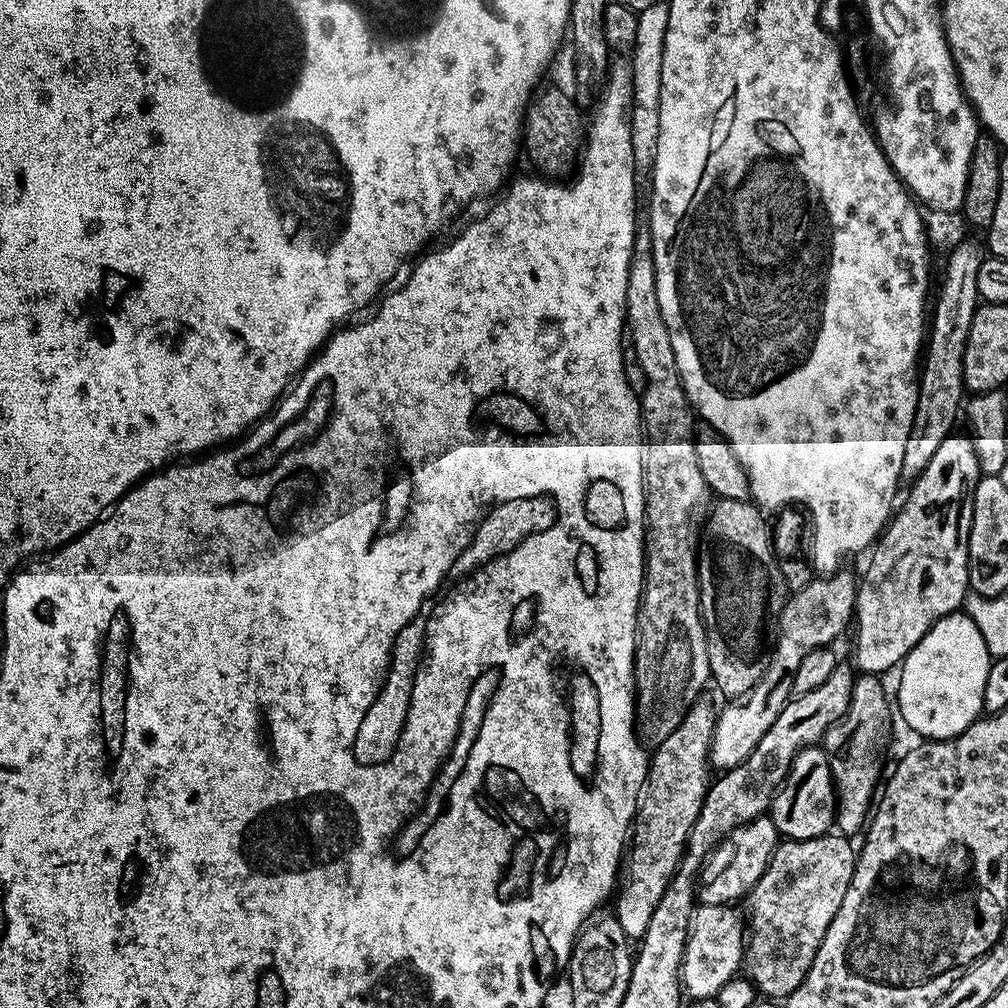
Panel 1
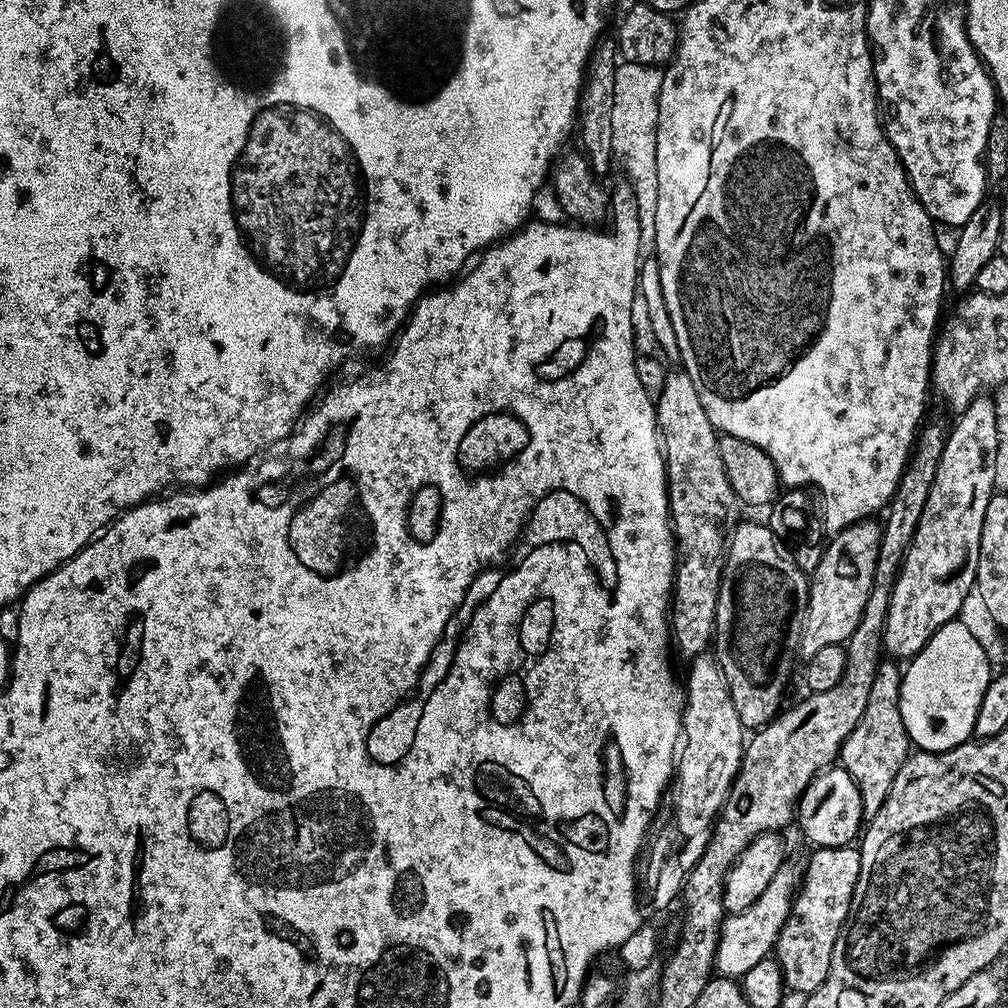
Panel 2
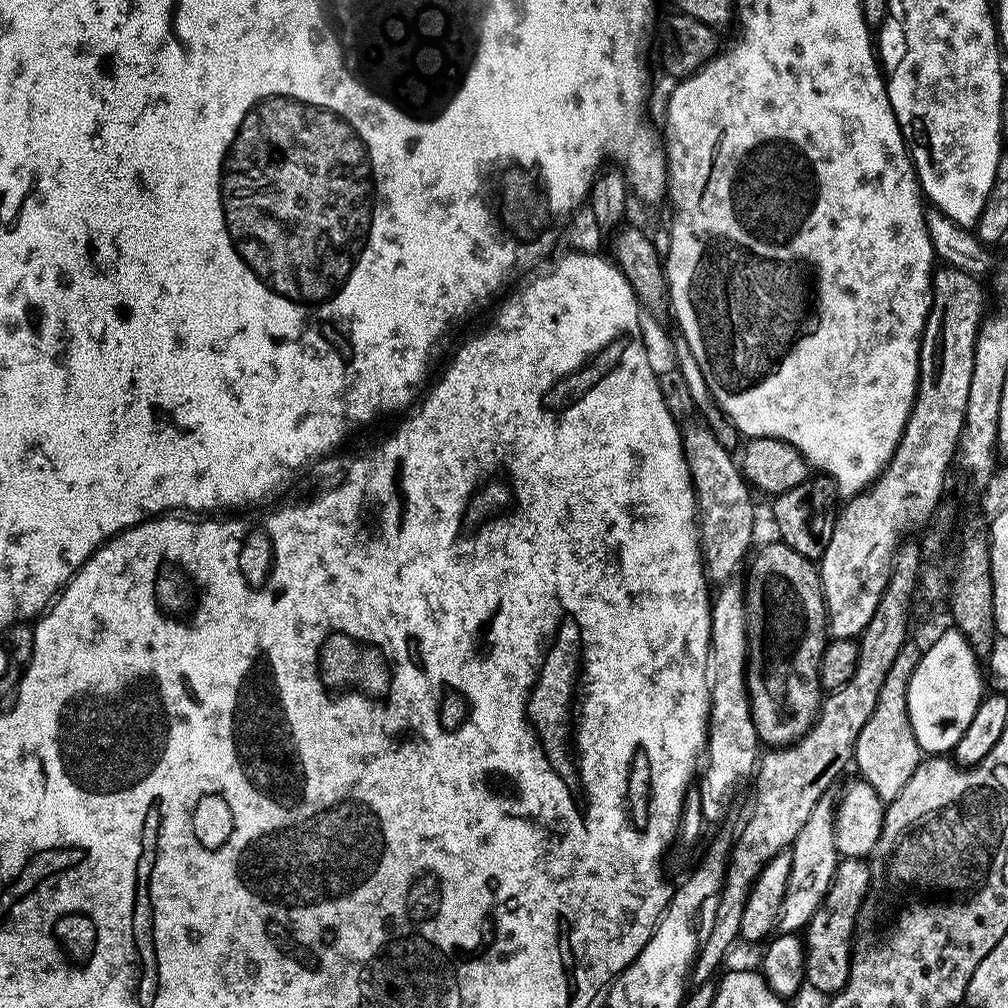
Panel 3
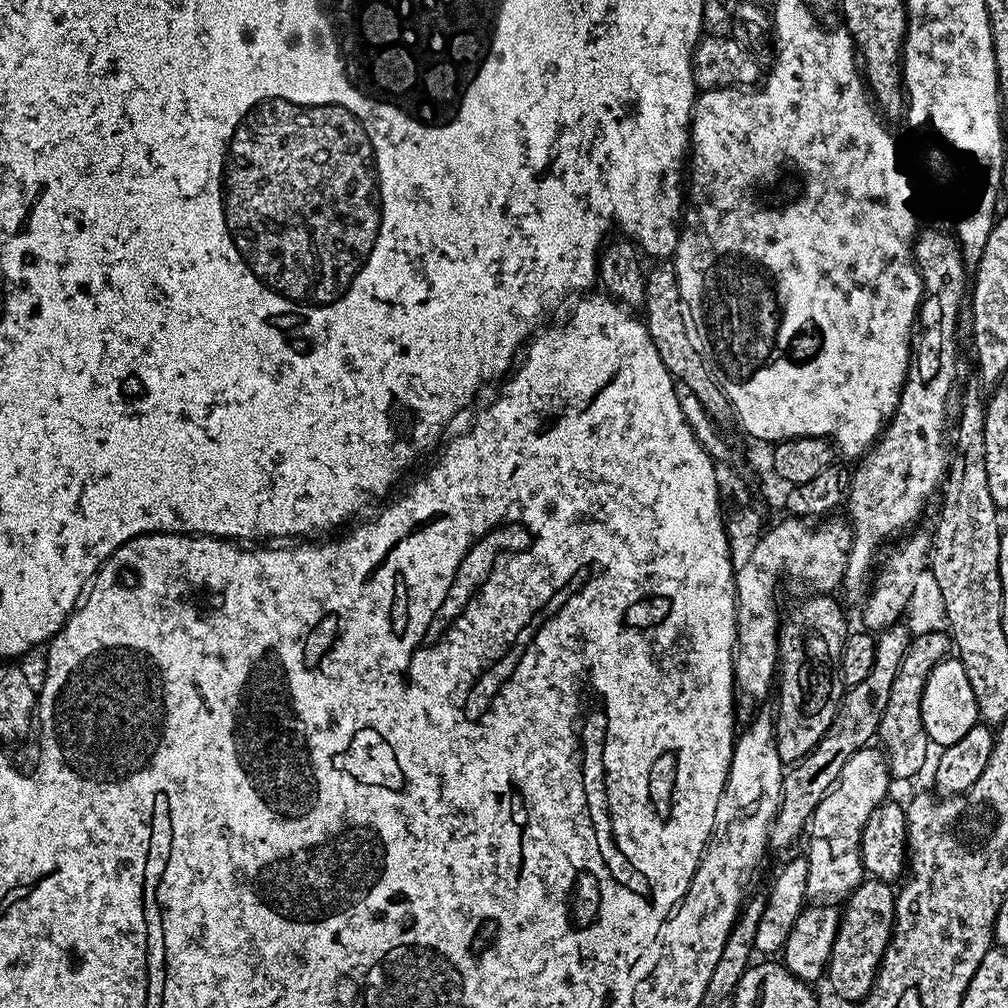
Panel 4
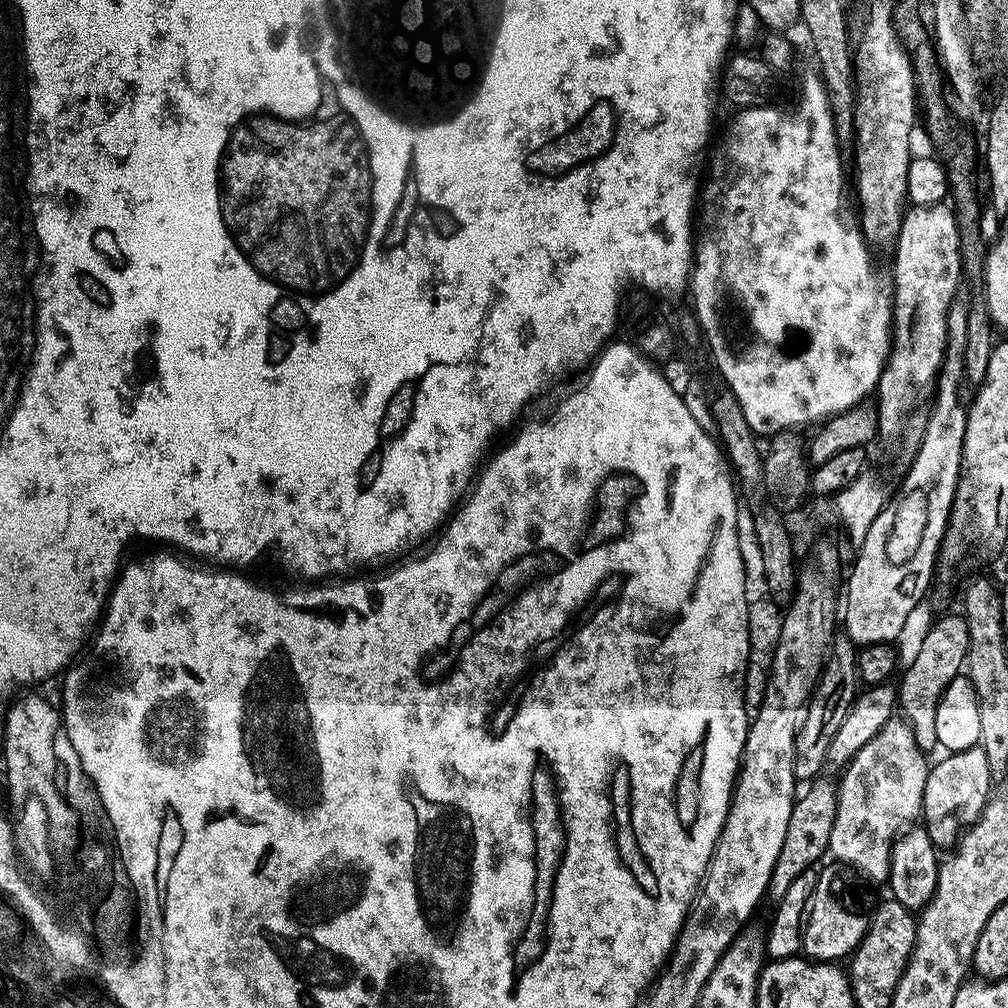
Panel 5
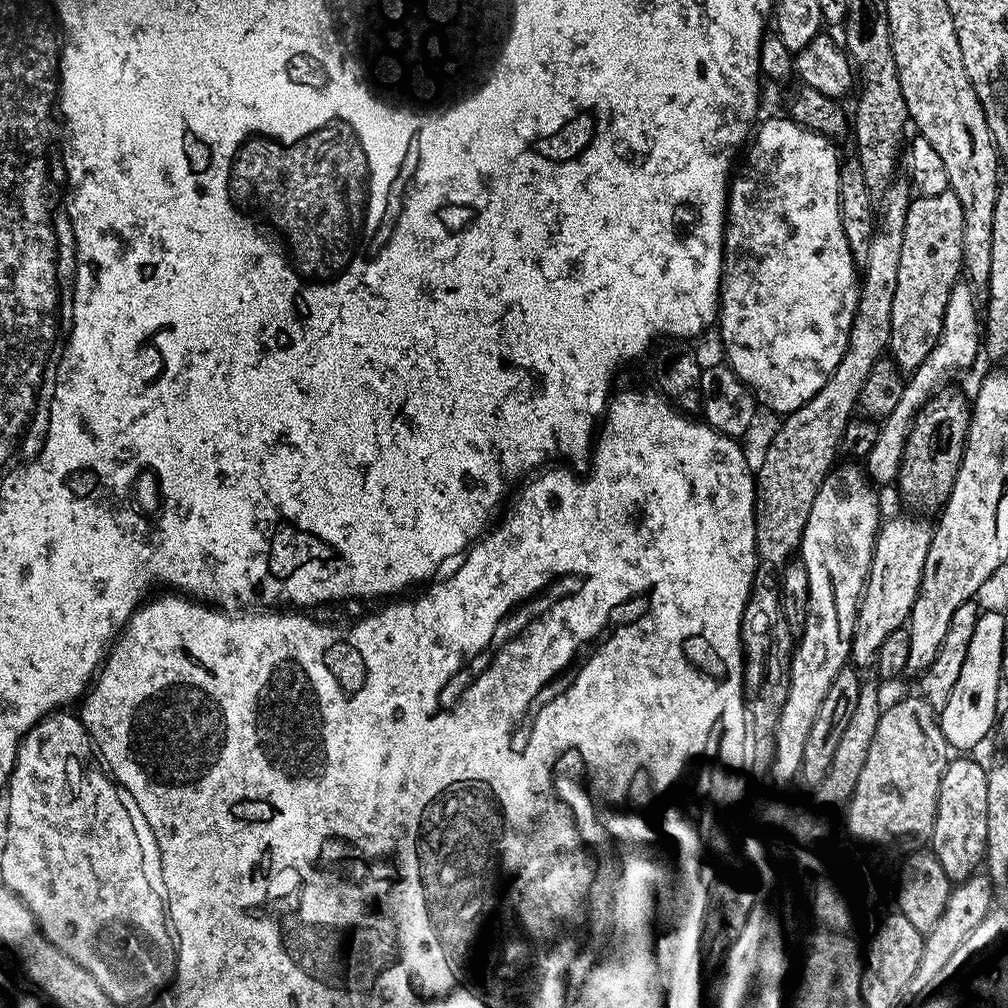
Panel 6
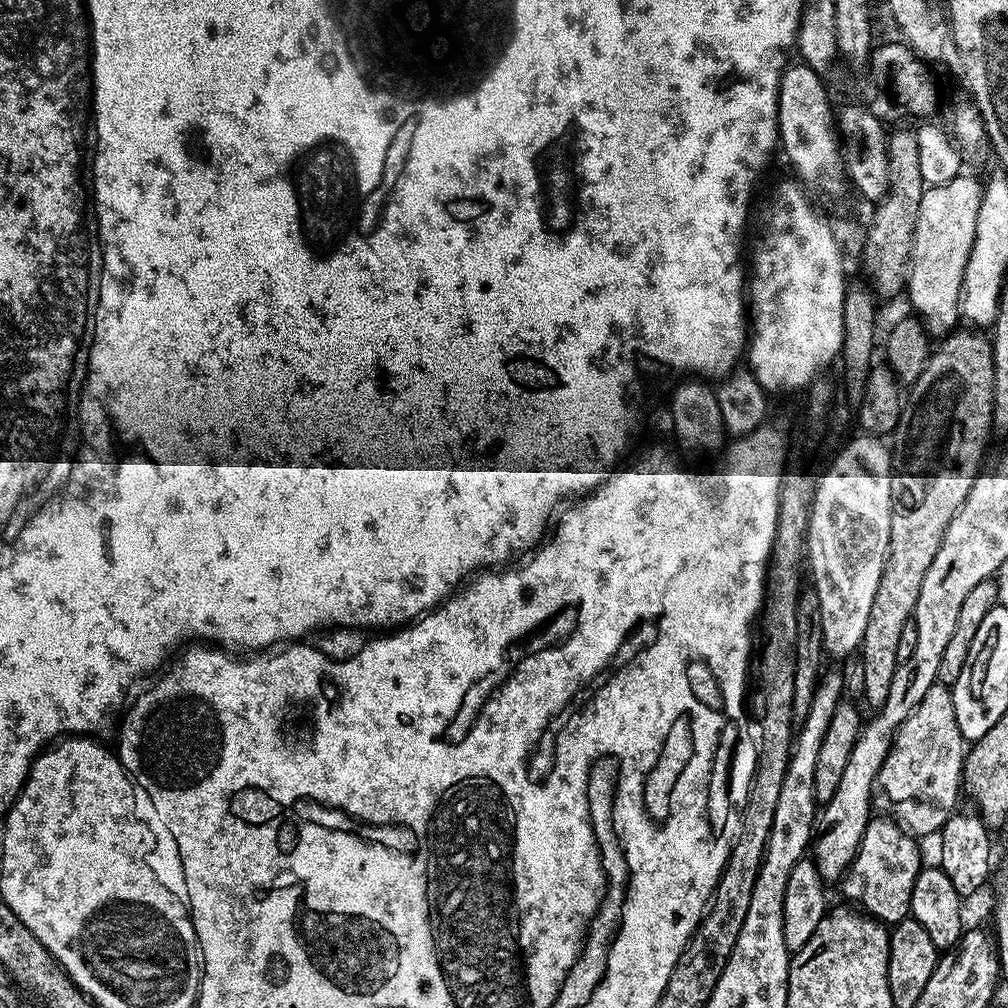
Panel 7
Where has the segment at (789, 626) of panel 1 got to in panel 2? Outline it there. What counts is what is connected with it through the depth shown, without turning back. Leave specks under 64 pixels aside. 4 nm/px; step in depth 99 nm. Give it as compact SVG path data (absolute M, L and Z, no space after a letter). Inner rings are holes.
M875 519L859 520L857 524L835 533L829 539L832 541L823 545L818 570L810 574L808 609L798 641L801 657L818 654L818 650L826 646L844 644L850 634L854 634L854 626L858 626L858 618L862 618L862 610L866 610L866 598L870 598L881 531L881 525Z

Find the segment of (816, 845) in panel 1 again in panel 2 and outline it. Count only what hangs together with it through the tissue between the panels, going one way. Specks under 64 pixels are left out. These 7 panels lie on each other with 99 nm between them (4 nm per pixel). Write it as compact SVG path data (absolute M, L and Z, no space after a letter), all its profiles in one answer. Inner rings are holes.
M856 846L816 848L802 872L802 883L792 902L792 909L776 940L774 959L780 964L784 983L801 994L818 990L830 974L834 942L848 917L854 886L860 873L860 850Z

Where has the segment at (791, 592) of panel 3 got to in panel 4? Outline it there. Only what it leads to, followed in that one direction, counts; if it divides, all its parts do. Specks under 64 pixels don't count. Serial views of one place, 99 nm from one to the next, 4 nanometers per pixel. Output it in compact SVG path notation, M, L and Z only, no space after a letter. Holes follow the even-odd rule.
M815 594L816 596L808 596L805 598L805 600L800 600L797 602L796 605L793 606L792 609L789 610L788 613L785 614L784 620L782 616L782 623L779 625L778 628L778 677L780 676L780 709L775 709L775 726L776 726L776 742L777 742L777 748L778 748L778 754L780 755L780 759L784 761L785 765L788 766L795 766L800 763L801 760L804 759L805 756L808 756L811 754L811 752L814 750L814 746L818 746L818 742L824 735L826 734L826 730L830 730L830 726L834 722L834 718L836 717L836 712L840 708L840 701L844 699L844 694L846 691L846 685L841 677L840 674L840 659L842 658L842 650L844 649L844 643L848 641L848 634L850 631L850 625L847 624L846 621L844 621L844 612L842 609L840 609L840 604L835 599L837 598L835 595L832 594Z

